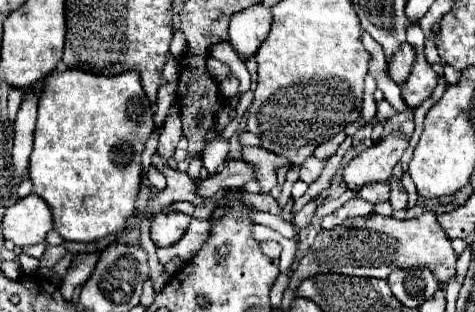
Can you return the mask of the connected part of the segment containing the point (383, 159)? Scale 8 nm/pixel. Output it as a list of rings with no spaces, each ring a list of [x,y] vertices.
[[[392,131],[380,143],[356,155],[344,167],[344,181],[350,191],[360,191],[370,181],[386,181],[392,175],[394,165],[400,161],[402,153],[408,149],[408,139],[402,131]]]

